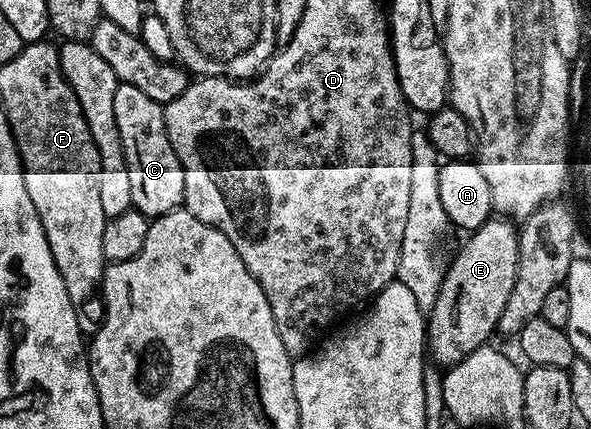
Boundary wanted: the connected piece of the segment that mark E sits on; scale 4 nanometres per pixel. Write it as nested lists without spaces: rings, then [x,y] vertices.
[[[500,216],[489,218],[479,230],[471,231],[467,235],[468,243],[456,254],[452,263],[447,263],[444,278],[440,282],[438,300],[426,318],[426,350],[437,367],[447,368],[466,360],[474,351],[485,345],[493,333],[497,333],[499,317],[506,307],[510,292],[514,289],[515,277],[518,274],[519,264],[519,237],[517,227],[511,221]]]

